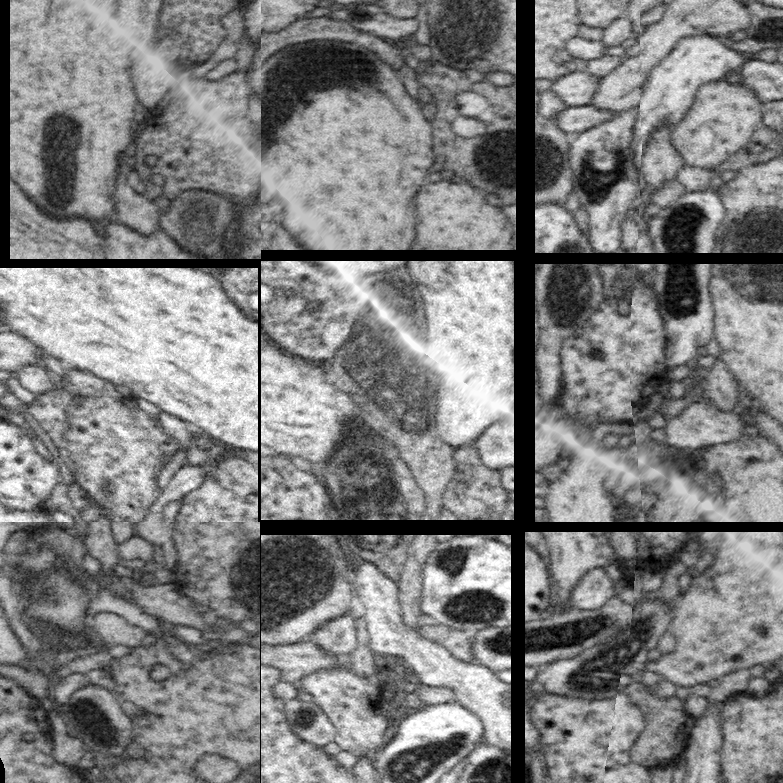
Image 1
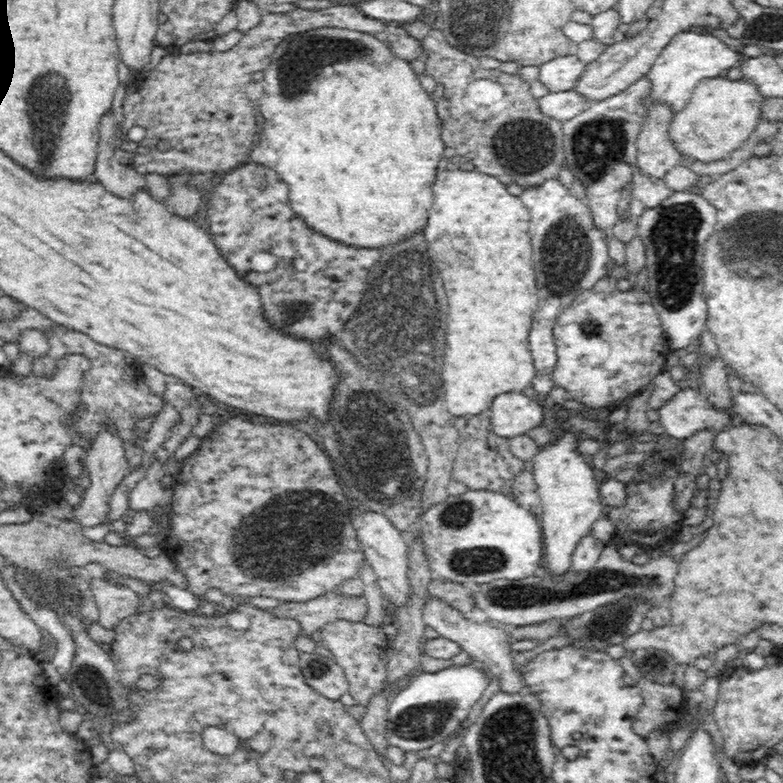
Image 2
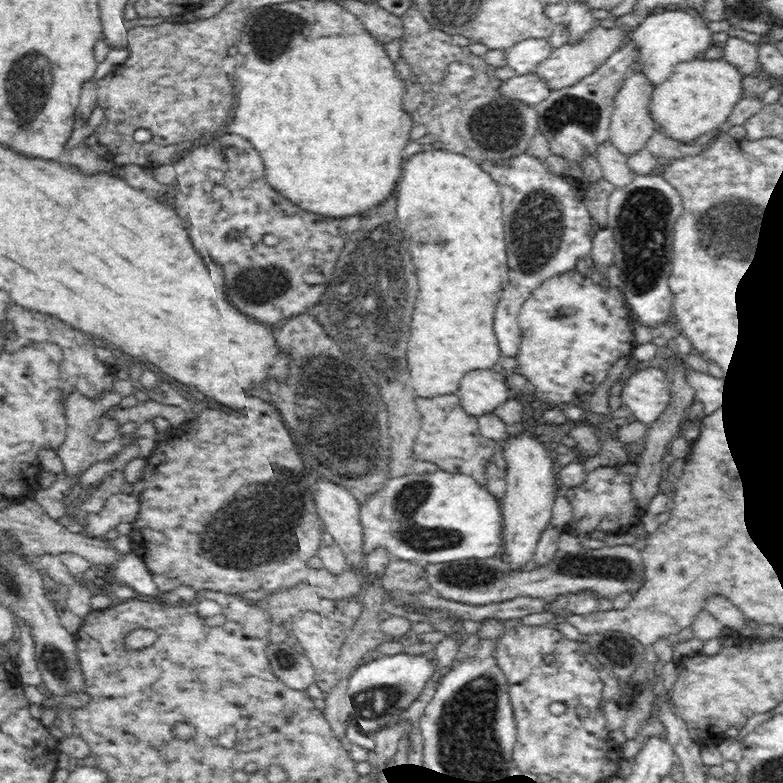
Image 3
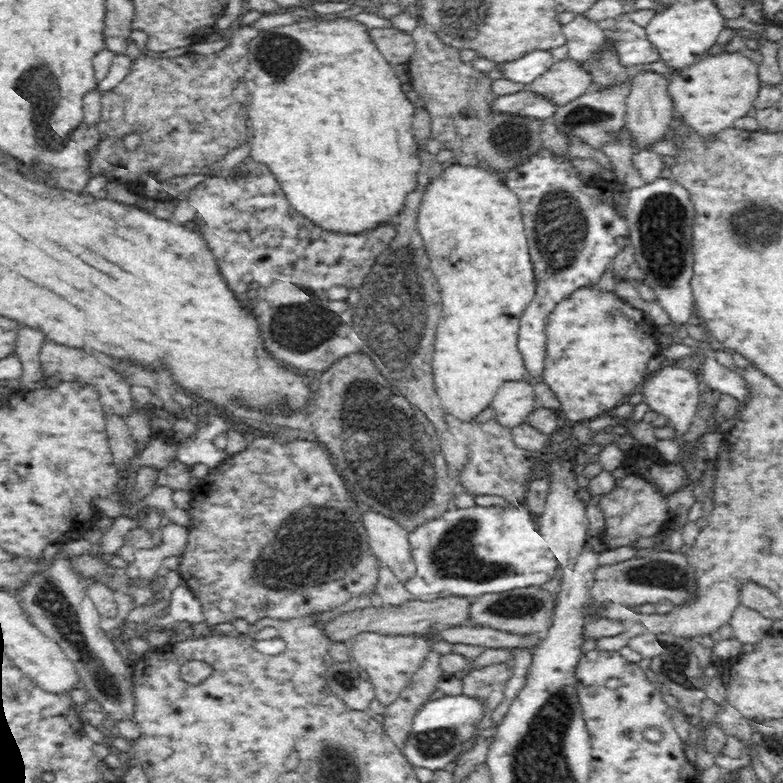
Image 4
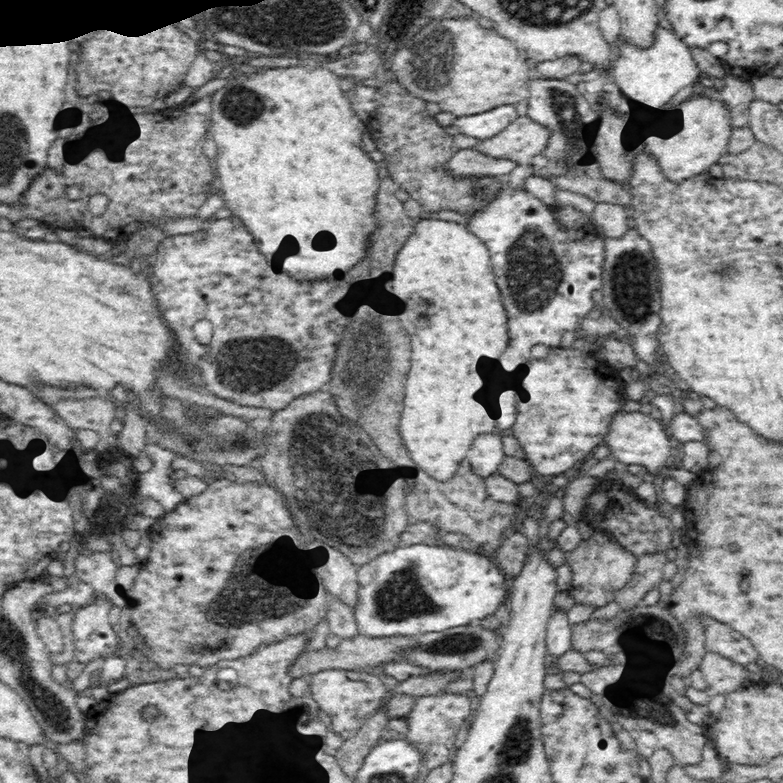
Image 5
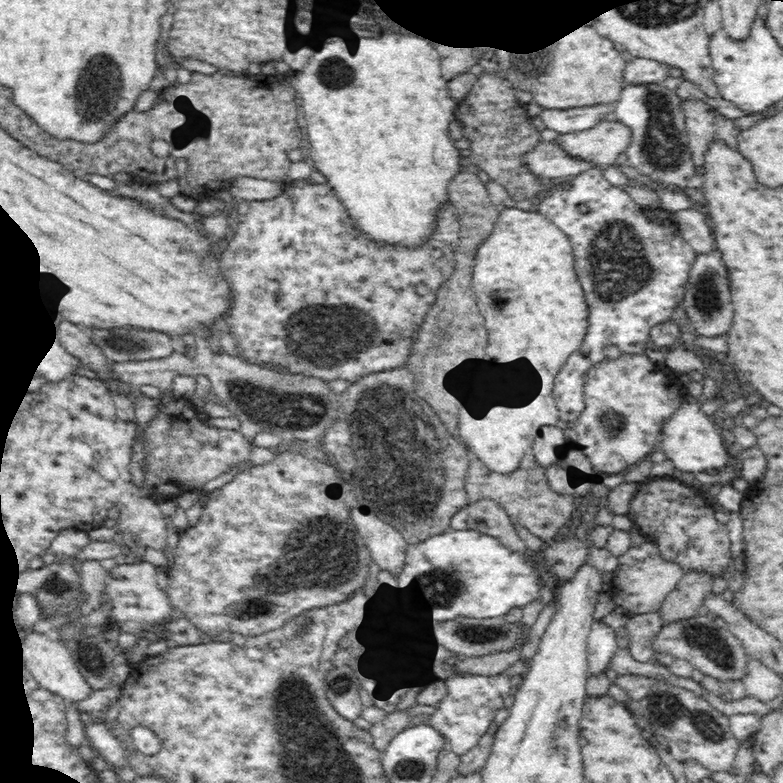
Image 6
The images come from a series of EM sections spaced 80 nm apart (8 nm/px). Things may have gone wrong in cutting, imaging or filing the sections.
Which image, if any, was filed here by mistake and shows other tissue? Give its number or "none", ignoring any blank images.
none

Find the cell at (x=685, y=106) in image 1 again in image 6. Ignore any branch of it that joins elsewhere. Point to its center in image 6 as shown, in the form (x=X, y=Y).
(x=754, y=73)

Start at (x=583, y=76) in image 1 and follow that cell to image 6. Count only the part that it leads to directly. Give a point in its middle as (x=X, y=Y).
(x=565, y=121)

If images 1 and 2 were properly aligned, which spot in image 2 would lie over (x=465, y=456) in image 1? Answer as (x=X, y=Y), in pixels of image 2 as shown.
(x=470, y=424)

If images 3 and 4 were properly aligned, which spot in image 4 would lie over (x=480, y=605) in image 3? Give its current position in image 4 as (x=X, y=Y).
(x=542, y=633)

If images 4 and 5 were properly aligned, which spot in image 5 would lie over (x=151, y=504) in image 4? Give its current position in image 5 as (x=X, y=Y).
(x=103, y=544)

